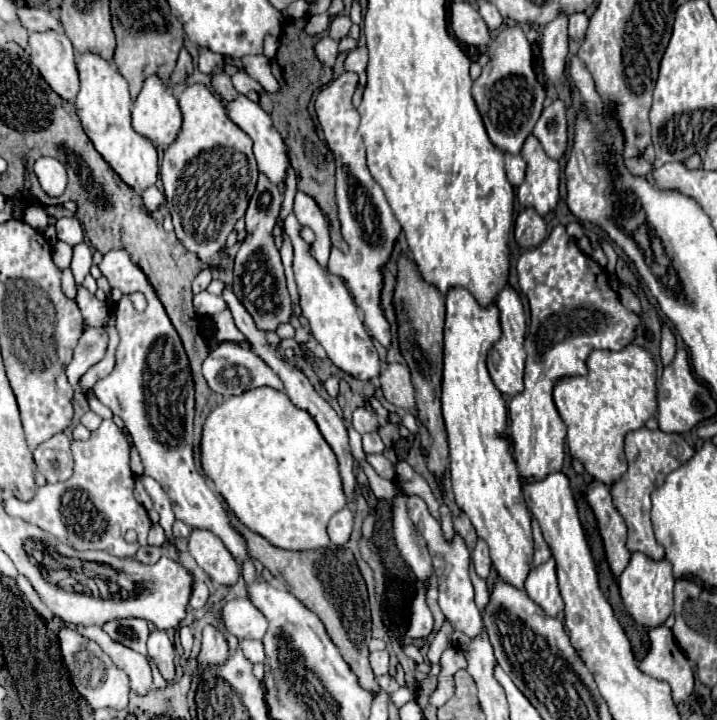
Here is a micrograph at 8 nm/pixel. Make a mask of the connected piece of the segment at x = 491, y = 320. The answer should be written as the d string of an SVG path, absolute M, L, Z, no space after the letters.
M453 288L447 294L447 320L445 320L445 362L443 362L443 418L447 428L447 442L449 442L449 472L451 484L457 506L469 516L471 524L477 530L477 536L487 542L489 556L497 576L523 590L523 584L533 570L533 536L531 536L531 512L525 506L521 494L521 480L519 470L515 466L513 454L509 450L509 442L499 438L507 430L507 404L493 384L485 360L491 346L501 338L499 326L499 310L497 306L481 308L469 290Z

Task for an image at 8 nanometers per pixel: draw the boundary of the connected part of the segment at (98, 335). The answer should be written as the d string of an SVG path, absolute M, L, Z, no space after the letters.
M85 328L73 352L73 360L65 368L67 380L73 388L77 386L81 374L85 374L93 364L97 364L105 356L105 350L107 350L107 332L103 328Z

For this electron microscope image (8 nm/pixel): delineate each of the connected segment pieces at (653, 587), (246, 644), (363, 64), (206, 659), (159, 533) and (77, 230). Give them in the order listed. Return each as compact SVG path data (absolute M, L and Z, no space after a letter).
M633 552L627 568L619 576L619 592L627 612L639 626L657 628L663 626L667 616L673 612L675 578L667 560L655 562L641 552Z
M239 640L239 650L245 654L245 658L249 662L263 662L265 654L263 654L263 646L259 640Z
M357 46L355 50L349 52L347 60L345 60L345 70L365 70L369 62L369 54L365 46Z
M207 626L203 630L203 646L197 656L199 666L221 666L229 656L229 646L219 630Z
M153 524L151 530L149 530L149 538L147 538L147 544L149 546L163 546L165 542L165 534L163 534L163 528L159 524Z
M59 218L55 224L55 230L57 230L57 240L67 242L69 246L75 246L85 238L81 222L75 218Z

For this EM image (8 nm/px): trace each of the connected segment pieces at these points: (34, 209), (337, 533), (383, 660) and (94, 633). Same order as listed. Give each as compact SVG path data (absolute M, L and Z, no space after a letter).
M29 206L25 210L25 218L23 218L25 224L29 224L33 230L37 232L45 232L49 228L49 214L45 212L43 206Z
M343 508L329 520L329 538L333 544L343 546L353 532L353 514L349 508Z
M371 652L369 662L371 662L371 668L377 678L387 674L387 670L389 670L389 654L387 652Z
M83 626L83 628L79 628L79 632L87 640L97 642L101 646L101 650L113 660L113 664L127 672L133 692L147 694L153 688L151 668L143 654L137 654L135 650L129 650L127 646L111 640L109 634L105 634L101 626Z

